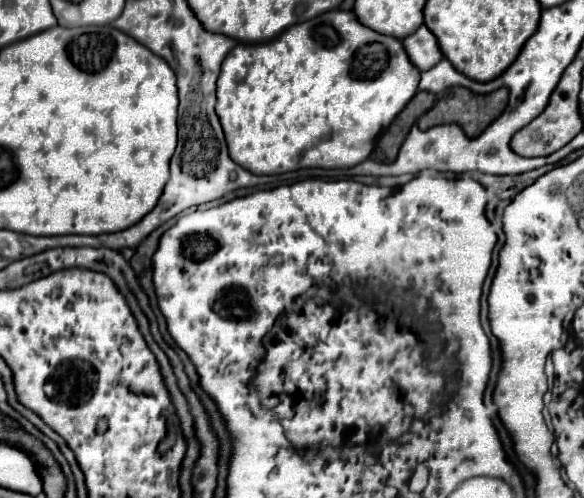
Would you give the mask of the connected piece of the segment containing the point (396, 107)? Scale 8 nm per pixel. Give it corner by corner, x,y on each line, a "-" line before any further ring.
330,10
324,12
308,22
296,24
276,36
270,42
260,42
260,44
242,44
238,42
222,62
222,72
218,76
218,102
216,102
216,114
220,118
220,124
224,128
224,136
230,148
230,158
236,164
242,164
242,168
254,172
254,174
284,174
300,168
352,168
368,158
372,152
376,138
380,132
384,132
394,116
412,100
412,96
418,92
418,80
420,80
420,70
410,64
410,58
406,56
406,48
402,48
402,42
394,36
384,36
380,32
370,30
368,26
360,24
354,12
346,10

